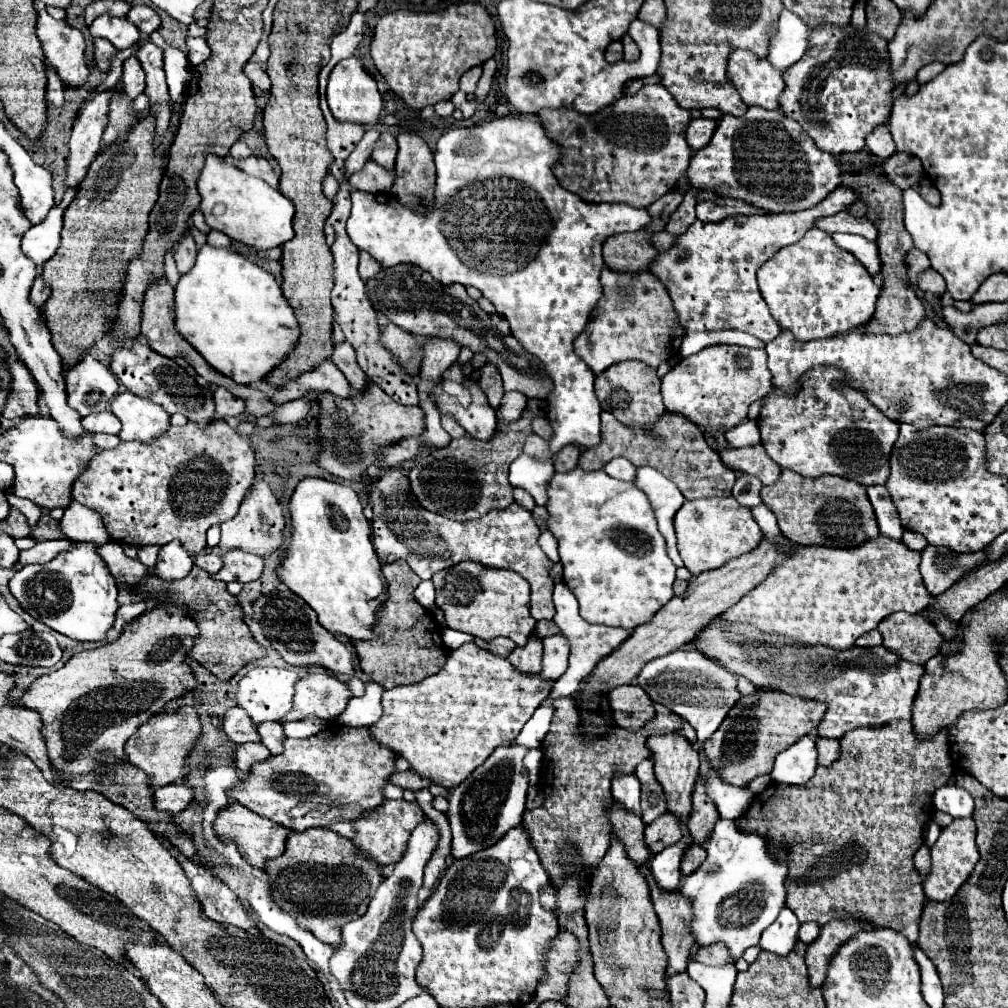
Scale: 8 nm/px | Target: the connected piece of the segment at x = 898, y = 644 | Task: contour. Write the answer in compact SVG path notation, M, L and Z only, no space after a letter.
M890 614L878 624L878 632L884 638L884 648L922 666L938 652L942 644L942 636L922 614Z

